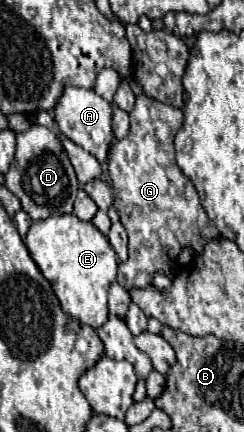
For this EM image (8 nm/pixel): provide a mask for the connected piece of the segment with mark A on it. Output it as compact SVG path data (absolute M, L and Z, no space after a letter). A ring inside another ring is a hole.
M66 87L64 95L60 97L60 103L54 109L54 117L58 123L58 129L72 139L76 145L92 153L100 163L108 159L108 151L114 139L112 133L112 105L102 99L92 89L80 89L80 87Z

